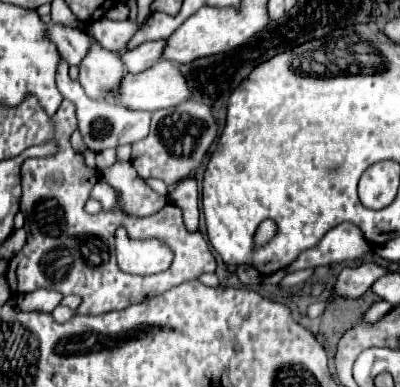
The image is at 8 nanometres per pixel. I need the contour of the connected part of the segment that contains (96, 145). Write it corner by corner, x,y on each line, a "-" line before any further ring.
62,58
58,62
58,70
56,70
56,86
58,86
60,94
76,106
78,130
80,130
86,146
92,152
102,152
106,148
116,148
120,144
134,144
134,142
138,142
138,140
148,136
150,120
152,120
150,112
130,110
126,106
118,106
114,102
108,102
108,100
92,100
92,98
88,98
84,94
82,86
68,76
68,62
62,60

